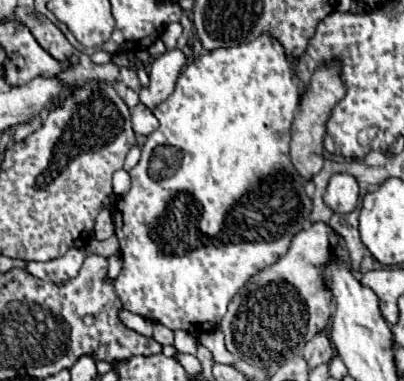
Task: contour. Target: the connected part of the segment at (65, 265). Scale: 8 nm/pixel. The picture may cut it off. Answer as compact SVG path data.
M70 249L66 255L58 259L50 259L44 263L38 261L28 261L24 271L42 279L42 281L52 281L52 283L62 283L66 279L72 279L78 275L78 269L82 267L82 261L86 259L84 249Z

